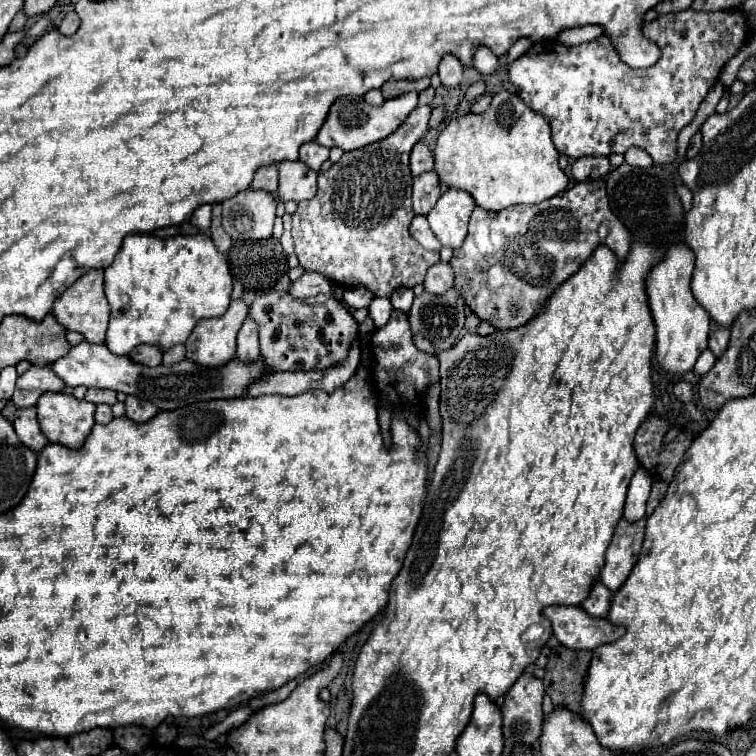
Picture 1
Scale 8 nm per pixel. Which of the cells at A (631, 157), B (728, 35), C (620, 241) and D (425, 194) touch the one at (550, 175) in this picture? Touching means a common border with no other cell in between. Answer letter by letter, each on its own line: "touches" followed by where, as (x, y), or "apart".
A: apart
B: touches (541, 115)
C: touches (522, 203)
D: touches (437, 174)

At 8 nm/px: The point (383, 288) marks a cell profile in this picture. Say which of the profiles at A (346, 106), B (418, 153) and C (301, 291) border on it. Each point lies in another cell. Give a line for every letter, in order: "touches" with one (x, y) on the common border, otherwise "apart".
A: touches (384, 137)
B: touches (409, 158)
C: touches (320, 273)

